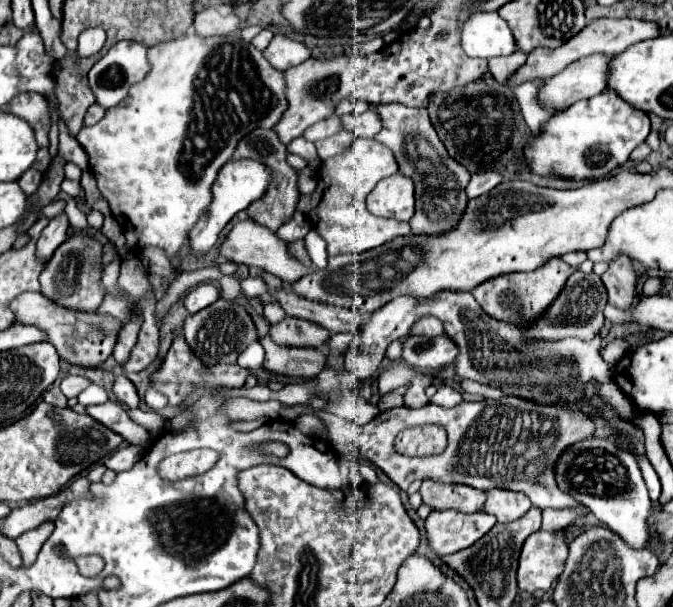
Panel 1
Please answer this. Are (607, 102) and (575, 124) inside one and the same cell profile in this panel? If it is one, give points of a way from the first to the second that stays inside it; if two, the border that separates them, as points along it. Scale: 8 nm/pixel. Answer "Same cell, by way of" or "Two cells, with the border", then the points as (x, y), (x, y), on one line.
Same cell, by way of (598, 121)

